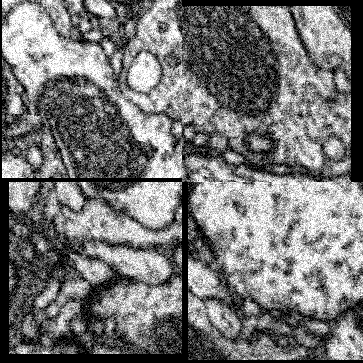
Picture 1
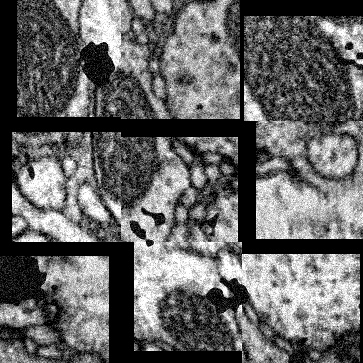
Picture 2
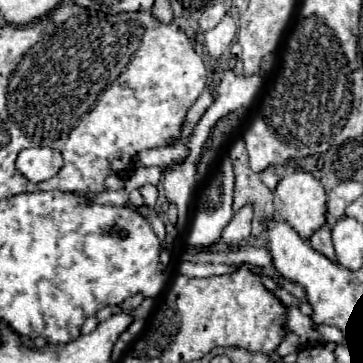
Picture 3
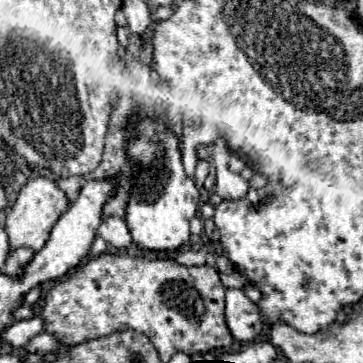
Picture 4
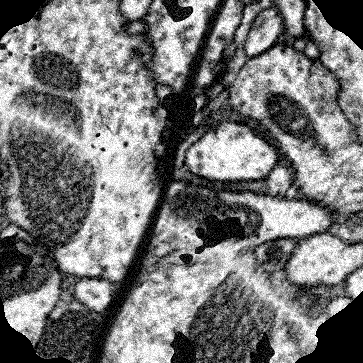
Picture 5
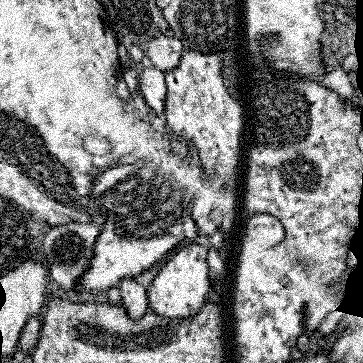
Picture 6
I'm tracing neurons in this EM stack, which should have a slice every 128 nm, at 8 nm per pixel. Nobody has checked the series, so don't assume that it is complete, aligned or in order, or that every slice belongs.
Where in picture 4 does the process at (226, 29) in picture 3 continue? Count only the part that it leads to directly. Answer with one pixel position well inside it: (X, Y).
(139, 17)

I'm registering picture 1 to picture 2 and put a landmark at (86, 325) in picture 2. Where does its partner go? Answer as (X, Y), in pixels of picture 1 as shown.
(106, 328)

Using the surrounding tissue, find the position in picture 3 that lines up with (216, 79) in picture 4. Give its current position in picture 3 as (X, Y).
(141, 108)

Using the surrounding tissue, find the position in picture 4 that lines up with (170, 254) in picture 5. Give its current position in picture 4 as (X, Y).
(142, 113)

